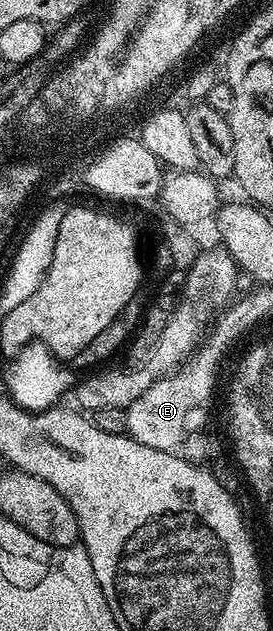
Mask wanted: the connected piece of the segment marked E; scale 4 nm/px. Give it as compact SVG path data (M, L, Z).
M229 321L220 328L210 330L200 346L185 361L153 383L133 404L127 406L125 430L131 438L146 447L173 452L187 442L185 440L191 433L195 431L195 434L205 426L203 424L211 408L219 364L228 348L241 336L235 328L236 323Z

